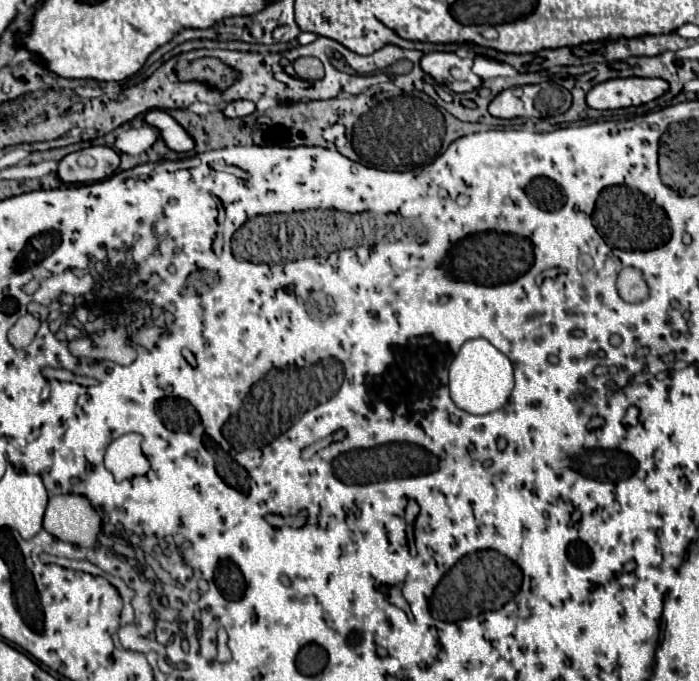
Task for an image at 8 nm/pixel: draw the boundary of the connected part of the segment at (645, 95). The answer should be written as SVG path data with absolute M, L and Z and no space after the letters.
M615 78L593 86L587 94L587 104L595 110L641 106L667 90L669 84L663 78Z

